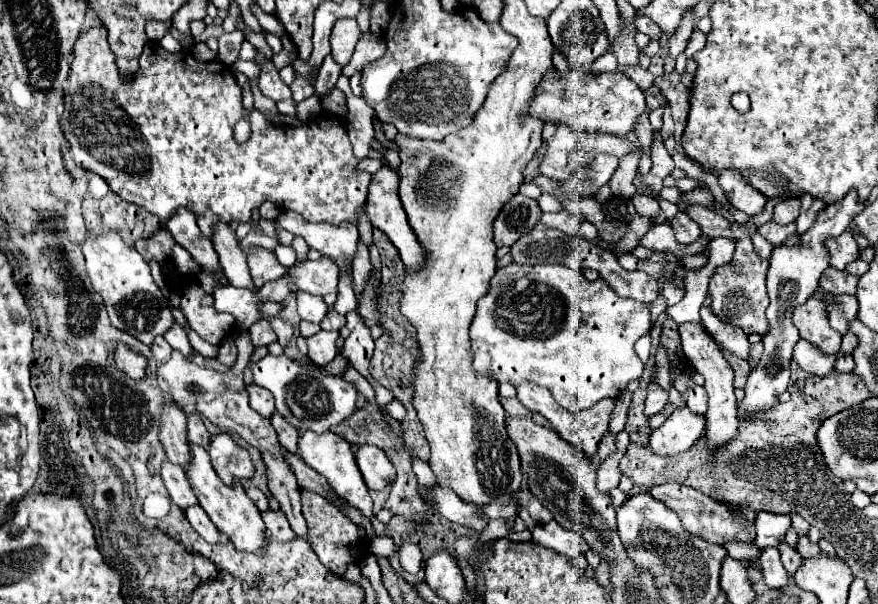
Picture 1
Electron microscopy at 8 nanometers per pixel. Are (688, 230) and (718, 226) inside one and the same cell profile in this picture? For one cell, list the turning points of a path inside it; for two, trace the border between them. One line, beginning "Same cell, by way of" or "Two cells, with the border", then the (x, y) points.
Two cells, with the border (685, 212), (687, 213), (687, 216), (691, 218), (692, 221), (697, 222), (702, 234)

